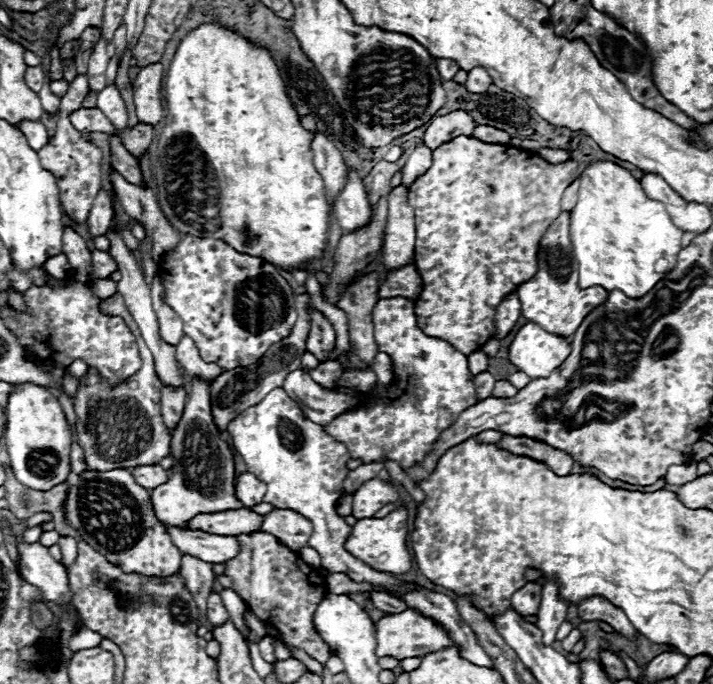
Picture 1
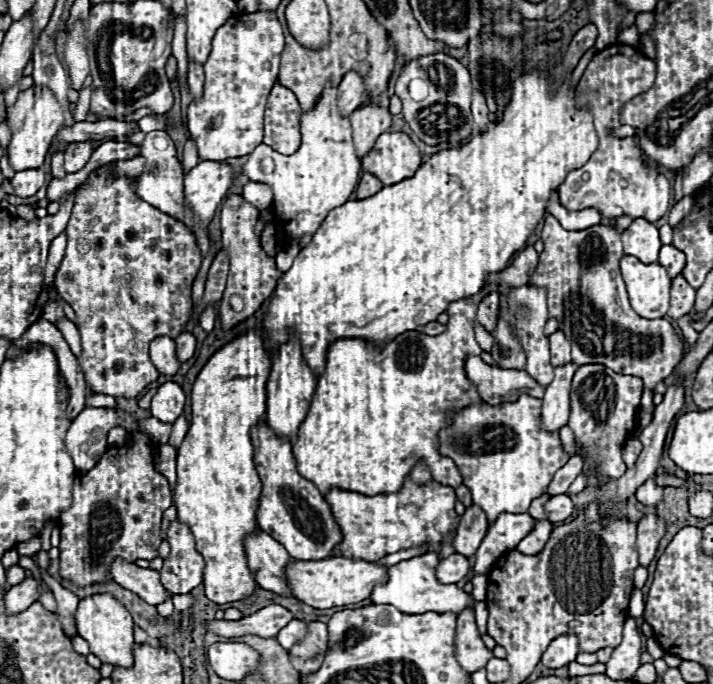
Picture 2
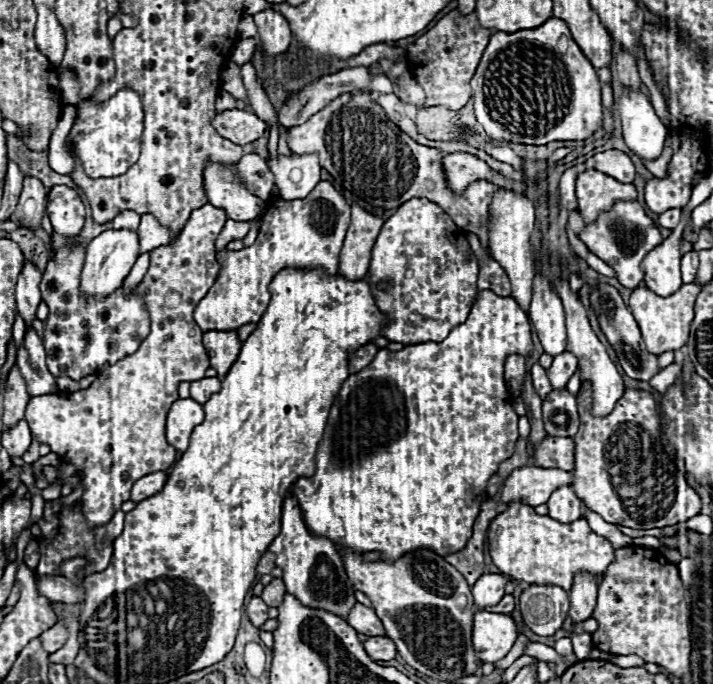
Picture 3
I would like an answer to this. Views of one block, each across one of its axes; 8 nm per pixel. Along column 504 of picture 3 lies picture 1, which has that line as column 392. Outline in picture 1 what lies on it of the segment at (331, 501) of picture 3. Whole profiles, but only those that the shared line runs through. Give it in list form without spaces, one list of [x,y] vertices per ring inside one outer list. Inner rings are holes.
[[[402,296],[382,298],[374,307],[372,321],[378,350],[386,352],[392,358],[396,378],[388,390],[376,386],[372,392],[364,394],[366,400],[370,402],[370,408],[362,406],[362,412],[360,408],[350,410],[338,416],[330,426],[324,426],[324,430],[330,436],[334,436],[338,442],[344,442],[352,458],[362,458],[368,464],[368,462],[376,462],[384,454],[388,460],[398,462],[406,470],[424,460],[426,452],[430,450],[430,444],[440,436],[440,432],[444,432],[446,428],[450,428],[450,424],[454,424],[454,420],[458,418],[458,412],[478,404],[474,382],[472,382],[474,374],[468,370],[468,358],[462,352],[454,350],[448,342],[440,338],[426,336],[420,330],[412,300]]]

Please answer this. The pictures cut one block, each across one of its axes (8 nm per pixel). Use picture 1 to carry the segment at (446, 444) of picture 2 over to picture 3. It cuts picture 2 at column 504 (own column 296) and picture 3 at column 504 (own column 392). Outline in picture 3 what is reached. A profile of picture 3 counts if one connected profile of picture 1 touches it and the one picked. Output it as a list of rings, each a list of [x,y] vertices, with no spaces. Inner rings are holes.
[[[484,574],[478,578],[478,582],[472,586],[474,604],[484,610],[488,606],[494,606],[504,596],[504,586],[508,578],[504,574]]]

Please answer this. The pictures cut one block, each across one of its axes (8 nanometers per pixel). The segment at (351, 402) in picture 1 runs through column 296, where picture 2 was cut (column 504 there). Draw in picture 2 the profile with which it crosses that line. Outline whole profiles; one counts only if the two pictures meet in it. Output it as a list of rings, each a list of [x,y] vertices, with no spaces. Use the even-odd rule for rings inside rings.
[[[470,356],[466,360],[466,374],[478,386],[478,394],[482,396],[482,400],[492,406],[514,402],[522,394],[530,394],[534,398],[544,396],[544,388],[524,370],[514,372],[492,368],[478,356]]]

